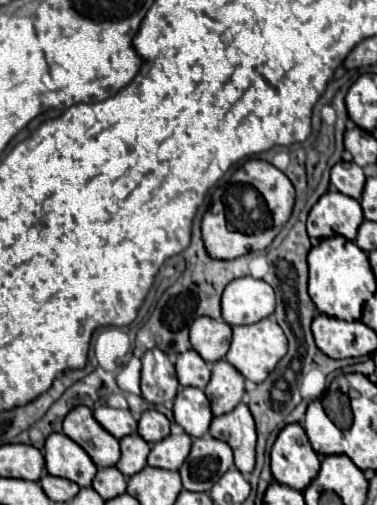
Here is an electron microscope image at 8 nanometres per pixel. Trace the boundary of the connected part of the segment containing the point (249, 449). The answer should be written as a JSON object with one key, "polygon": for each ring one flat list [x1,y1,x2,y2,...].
{"polygon":[[239,403,233,411,215,417,211,421,209,433,221,439,233,449,235,465,241,473,251,473,255,467,255,423,251,411,245,403]]}

